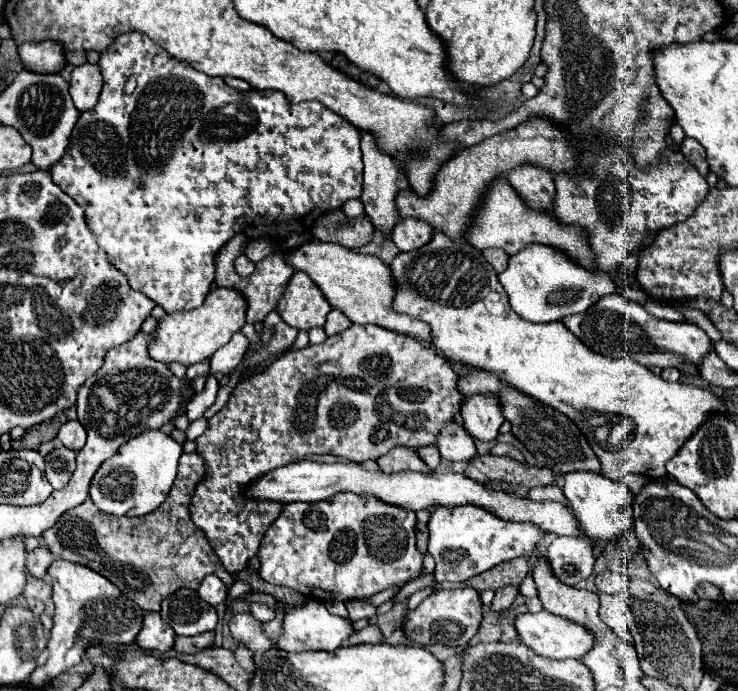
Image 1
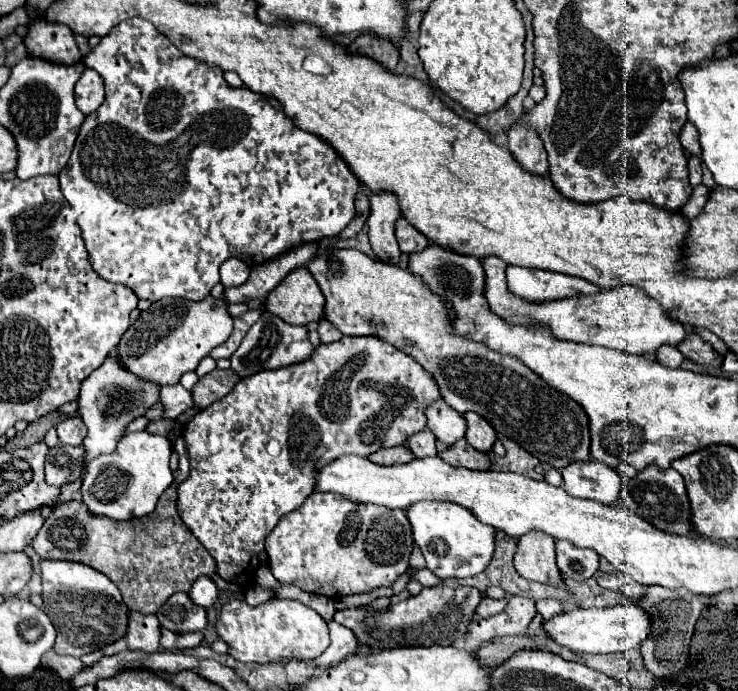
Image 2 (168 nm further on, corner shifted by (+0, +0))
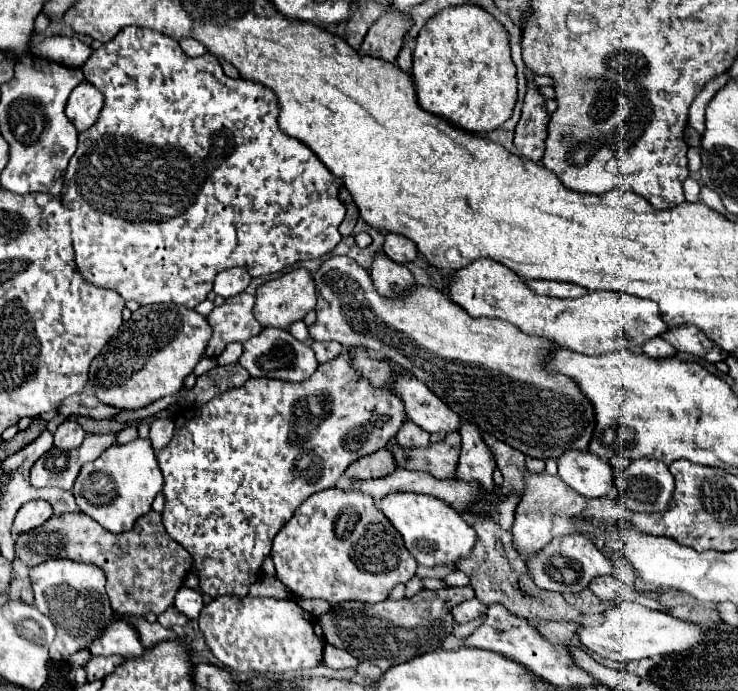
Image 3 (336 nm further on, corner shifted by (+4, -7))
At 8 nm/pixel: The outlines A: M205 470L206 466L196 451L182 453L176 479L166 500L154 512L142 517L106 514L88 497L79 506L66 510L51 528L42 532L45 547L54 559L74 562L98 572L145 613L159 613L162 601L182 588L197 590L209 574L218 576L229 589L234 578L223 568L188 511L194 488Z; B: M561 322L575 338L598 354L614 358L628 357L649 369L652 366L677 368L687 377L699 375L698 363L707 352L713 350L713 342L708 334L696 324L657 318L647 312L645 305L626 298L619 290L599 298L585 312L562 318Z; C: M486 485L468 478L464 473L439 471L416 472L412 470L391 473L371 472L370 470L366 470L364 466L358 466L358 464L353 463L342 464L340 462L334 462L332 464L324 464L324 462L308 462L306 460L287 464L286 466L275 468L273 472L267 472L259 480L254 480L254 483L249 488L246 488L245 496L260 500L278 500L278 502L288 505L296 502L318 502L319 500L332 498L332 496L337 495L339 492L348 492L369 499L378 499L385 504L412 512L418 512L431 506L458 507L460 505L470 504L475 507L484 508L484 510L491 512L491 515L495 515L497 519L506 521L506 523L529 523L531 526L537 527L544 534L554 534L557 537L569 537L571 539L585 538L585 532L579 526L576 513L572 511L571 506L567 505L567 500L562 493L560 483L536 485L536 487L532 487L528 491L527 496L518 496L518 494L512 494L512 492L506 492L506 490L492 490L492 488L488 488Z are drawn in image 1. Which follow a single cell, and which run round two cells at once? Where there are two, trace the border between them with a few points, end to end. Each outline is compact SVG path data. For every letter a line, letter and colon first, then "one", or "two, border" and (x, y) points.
A: one
B: one
C: two, border (527, 496), (535, 500), (559, 500), (566, 505)

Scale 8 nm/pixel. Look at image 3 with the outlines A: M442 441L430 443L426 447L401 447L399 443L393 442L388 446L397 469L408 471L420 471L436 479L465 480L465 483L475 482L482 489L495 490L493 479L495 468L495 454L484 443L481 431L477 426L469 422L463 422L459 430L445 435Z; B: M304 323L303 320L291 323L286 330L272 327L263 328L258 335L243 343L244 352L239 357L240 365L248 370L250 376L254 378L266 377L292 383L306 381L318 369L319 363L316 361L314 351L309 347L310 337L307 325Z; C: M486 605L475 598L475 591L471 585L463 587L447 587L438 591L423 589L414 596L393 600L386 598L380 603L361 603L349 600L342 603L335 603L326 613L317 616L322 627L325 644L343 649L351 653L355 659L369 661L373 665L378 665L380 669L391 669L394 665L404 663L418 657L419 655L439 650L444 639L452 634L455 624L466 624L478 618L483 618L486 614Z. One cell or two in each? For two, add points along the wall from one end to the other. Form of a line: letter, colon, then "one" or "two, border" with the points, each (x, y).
A: two, border (459, 430), (460, 452), (457, 458), (454, 477)
B: two, border (285, 330), (297, 337), (308, 343)
C: two, border (474, 598), (459, 602), (451, 609), (450, 614), (455, 623)

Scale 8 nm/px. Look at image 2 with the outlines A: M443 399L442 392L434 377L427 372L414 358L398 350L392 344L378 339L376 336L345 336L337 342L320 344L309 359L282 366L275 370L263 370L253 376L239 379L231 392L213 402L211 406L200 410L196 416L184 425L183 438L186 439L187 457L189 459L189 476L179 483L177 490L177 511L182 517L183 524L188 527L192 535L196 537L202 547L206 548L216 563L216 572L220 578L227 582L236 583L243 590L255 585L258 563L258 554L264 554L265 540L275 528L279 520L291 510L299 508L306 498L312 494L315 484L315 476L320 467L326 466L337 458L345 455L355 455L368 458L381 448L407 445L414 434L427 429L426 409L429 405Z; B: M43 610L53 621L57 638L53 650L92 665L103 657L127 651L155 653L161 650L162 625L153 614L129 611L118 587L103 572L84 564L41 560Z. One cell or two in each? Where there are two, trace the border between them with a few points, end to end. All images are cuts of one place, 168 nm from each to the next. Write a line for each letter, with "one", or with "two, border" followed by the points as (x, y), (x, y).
A: one
B: two, border (129, 611), (127, 631), (124, 635), (114, 642), (104, 647), (96, 648), (79, 658)

